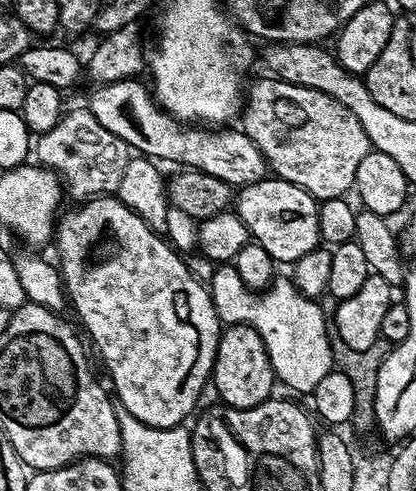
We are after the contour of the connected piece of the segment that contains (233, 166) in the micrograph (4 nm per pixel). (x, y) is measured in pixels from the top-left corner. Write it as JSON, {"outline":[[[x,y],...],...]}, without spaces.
{"outline":[[[131,78],[99,86],[88,102],[88,108],[96,119],[135,152],[140,151],[146,154],[143,156],[154,159],[160,157],[189,170],[206,172],[231,187],[243,187],[267,178],[269,167],[266,158],[241,130],[232,130],[232,127],[196,129],[197,126],[183,123],[160,106],[147,84],[145,87],[140,82]]]}

